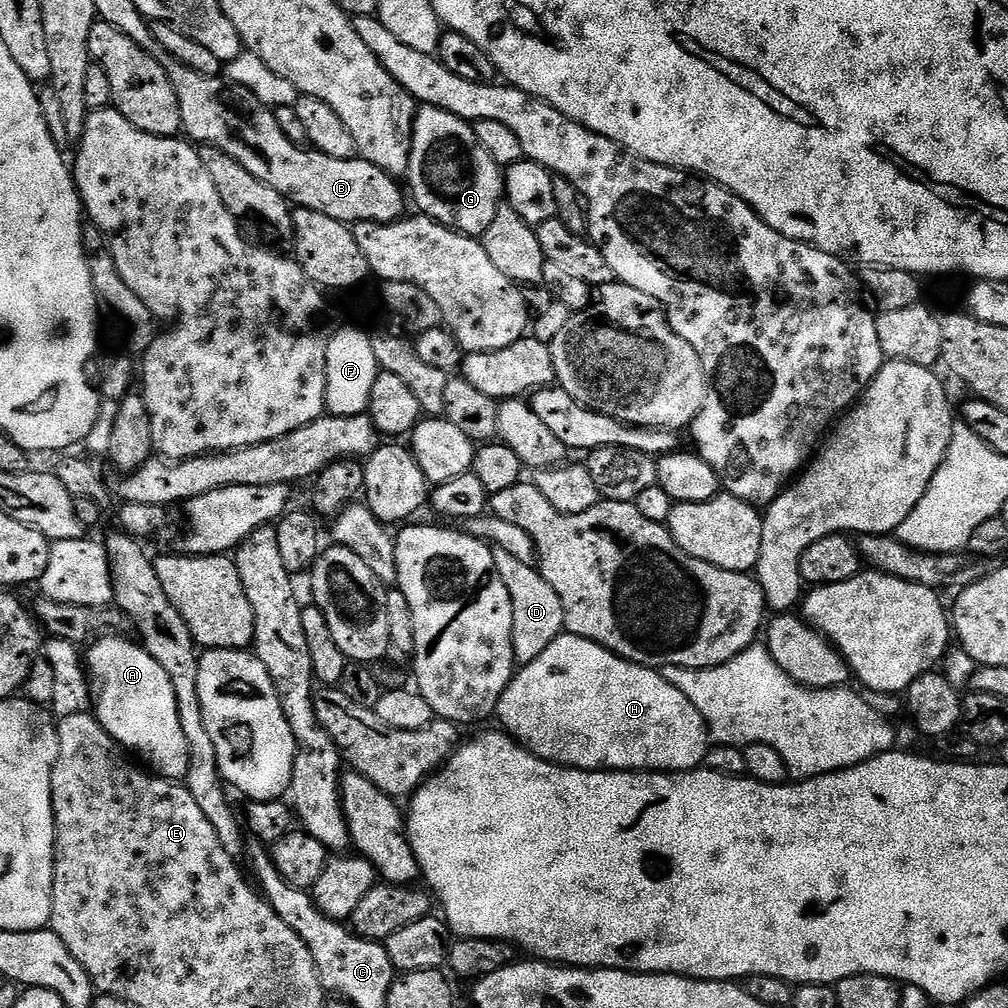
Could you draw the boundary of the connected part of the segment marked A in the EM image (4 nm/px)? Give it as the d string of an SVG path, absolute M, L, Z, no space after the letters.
M104 634L87 649L86 667L92 681L94 715L121 748L140 752L139 759L145 765L152 764L148 766L155 775L183 781L190 766L190 746L178 718L178 698L174 696L172 679L154 662L143 643L126 637Z

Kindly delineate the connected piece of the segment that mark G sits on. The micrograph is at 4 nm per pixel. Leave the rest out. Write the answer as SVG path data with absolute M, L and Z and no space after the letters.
M424 106L417 111L406 184L410 189L411 199L412 196L416 199L416 204L420 207L417 209L423 215L439 224L445 224L453 232L473 238L483 237L486 226L494 222L494 214L498 214L505 199L502 169L494 162L494 158L490 158L490 154L486 154L486 150L482 150L482 142L478 142L472 124L441 108Z

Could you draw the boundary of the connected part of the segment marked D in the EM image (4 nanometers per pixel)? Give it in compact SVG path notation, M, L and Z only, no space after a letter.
M495 549L494 562L498 566L498 574L502 574L502 582L506 582L506 590L510 590L510 602L514 606L514 630L512 645L517 665L523 666L534 662L550 642L554 642L565 631L562 598L554 594L554 586L542 578L539 567L518 562L509 551Z

